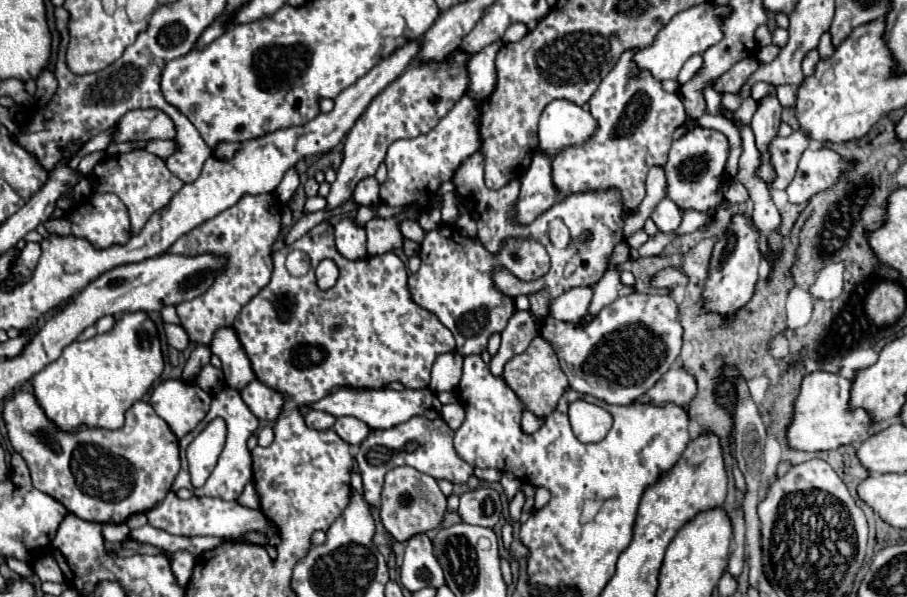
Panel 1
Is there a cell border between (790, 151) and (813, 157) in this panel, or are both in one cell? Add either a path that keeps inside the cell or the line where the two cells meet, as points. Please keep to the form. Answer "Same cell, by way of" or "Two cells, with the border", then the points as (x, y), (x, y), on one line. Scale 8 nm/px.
Two cells, with the border (786, 191), (790, 182), (796, 177), (798, 164), (804, 150), (813, 145)

